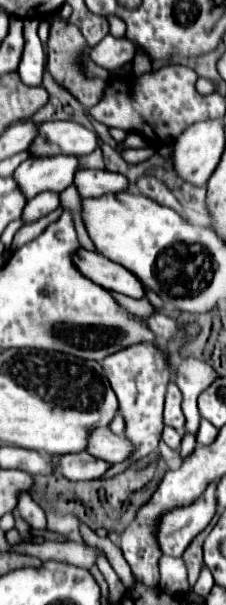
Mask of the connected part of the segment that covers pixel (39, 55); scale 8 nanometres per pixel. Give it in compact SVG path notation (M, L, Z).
M24 20L24 40L26 40L26 44L24 44L22 60L18 66L18 74L24 84L40 86L42 74L44 74L44 64L46 64L46 54L44 54L42 42L38 38L36 20Z

